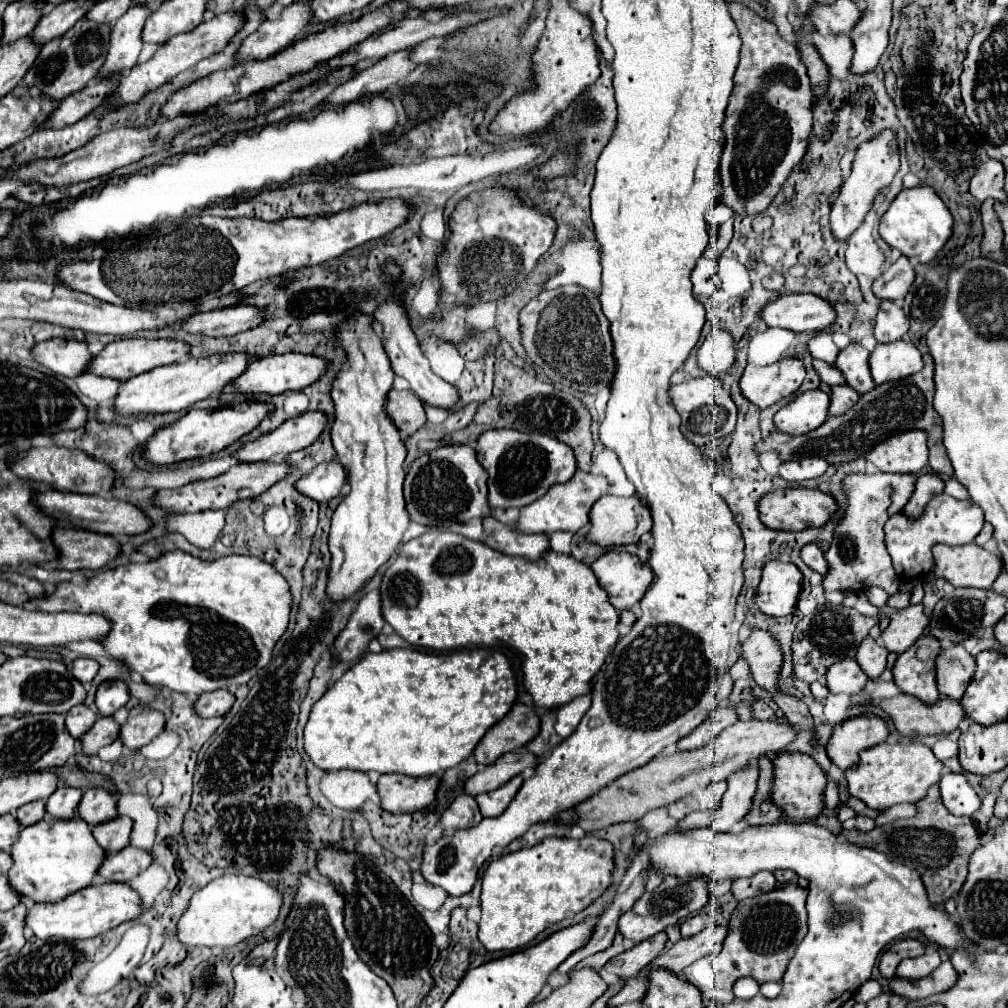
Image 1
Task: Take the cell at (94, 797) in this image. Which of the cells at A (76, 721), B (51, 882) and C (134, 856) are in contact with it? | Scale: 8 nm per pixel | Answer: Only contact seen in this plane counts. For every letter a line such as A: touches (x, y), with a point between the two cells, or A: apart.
A: apart
B: touches (84, 820)
C: apart

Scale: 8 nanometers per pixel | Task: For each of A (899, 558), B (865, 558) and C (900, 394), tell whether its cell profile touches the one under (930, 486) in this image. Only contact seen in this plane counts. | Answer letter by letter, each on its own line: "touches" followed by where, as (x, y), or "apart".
A: touches (923, 507)
B: touches (911, 493)
C: touches (937, 472)

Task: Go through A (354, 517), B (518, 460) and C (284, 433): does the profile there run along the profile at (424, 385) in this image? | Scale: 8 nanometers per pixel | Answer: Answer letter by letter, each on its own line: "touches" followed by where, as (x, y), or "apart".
A: touches (386, 354)
B: apart
C: apart

